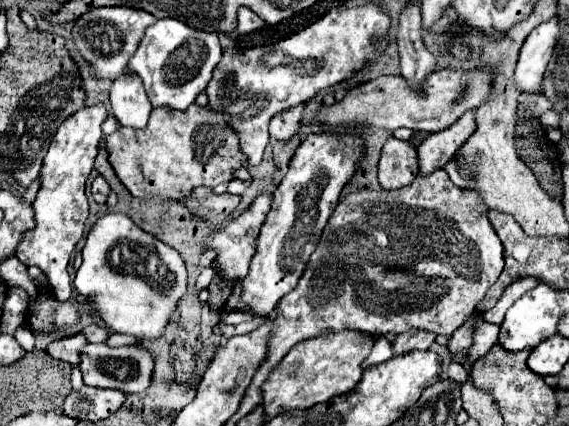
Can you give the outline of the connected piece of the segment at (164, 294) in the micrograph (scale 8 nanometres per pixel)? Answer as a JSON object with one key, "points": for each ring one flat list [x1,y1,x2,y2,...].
{"points":[[109,213,97,219,87,235,87,243,83,247,83,263,75,277,75,289,79,295,91,299,89,303,97,309,99,317,111,331,135,335,139,341,145,337,155,339,165,331,173,309,177,307,179,299,187,293,187,271,183,259,173,247,139,229,127,215]]}

